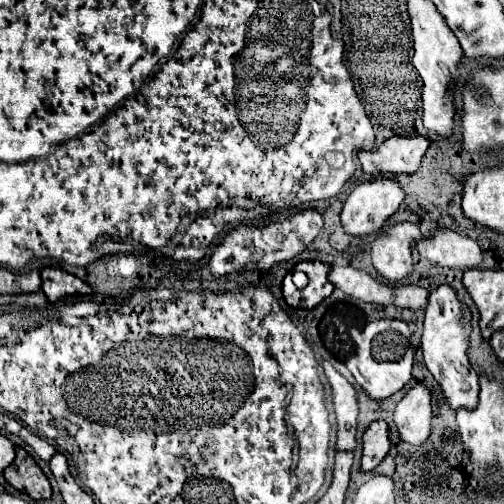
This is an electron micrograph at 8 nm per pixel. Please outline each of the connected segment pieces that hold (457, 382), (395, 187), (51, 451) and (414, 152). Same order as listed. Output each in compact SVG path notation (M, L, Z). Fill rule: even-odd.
M440 284L428 296L426 304L426 320L422 334L422 352L424 362L436 382L442 386L448 404L458 410L460 406L472 408L478 400L478 374L468 360L468 344L472 332L472 316L466 304L460 302L456 290L450 284Z
M376 178L354 188L342 208L342 224L354 236L374 234L398 210L404 200L404 190L392 178Z
M32 436L32 450L46 462L56 454L56 448L52 444L48 444L44 438L38 438L38 436Z
M412 134L412 136L392 136L378 146L378 150L360 150L358 158L362 170L368 176L384 176L384 174L412 174L420 168L422 156L430 146L428 136Z

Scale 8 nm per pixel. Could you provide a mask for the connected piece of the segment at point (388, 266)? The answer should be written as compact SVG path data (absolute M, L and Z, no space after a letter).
M400 222L372 240L372 264L386 280L402 280L412 272L410 250L422 234L416 224Z

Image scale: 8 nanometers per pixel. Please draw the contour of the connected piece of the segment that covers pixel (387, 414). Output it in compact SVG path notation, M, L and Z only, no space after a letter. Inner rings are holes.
M356 384L354 386L356 392L358 392L358 404L360 404L360 416L358 416L358 434L356 434L356 440L358 440L358 452L360 452L360 444L362 444L362 434L364 430L368 428L368 424L372 424L374 420L392 420L392 412L398 404L398 400L404 396L404 390L394 394L394 396L388 396L384 400L370 400L370 396Z

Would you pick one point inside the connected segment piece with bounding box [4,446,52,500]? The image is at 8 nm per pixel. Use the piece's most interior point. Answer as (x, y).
(24, 474)

